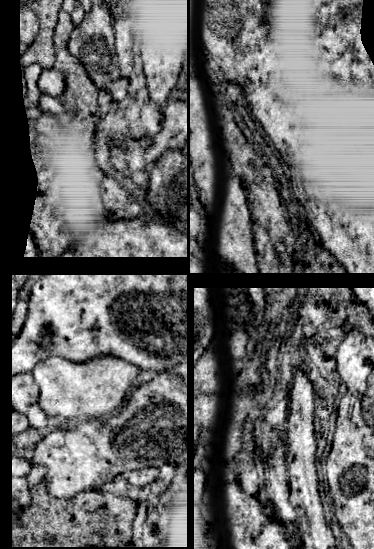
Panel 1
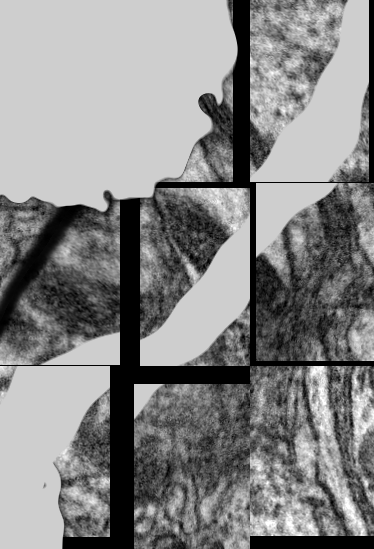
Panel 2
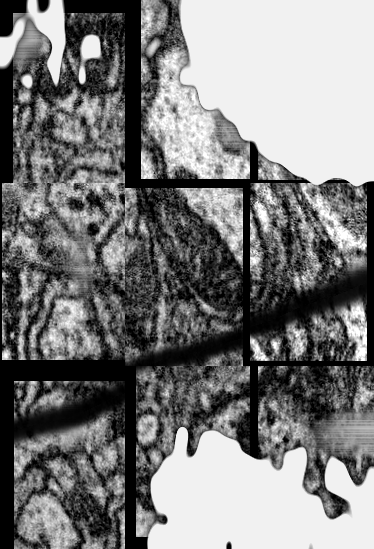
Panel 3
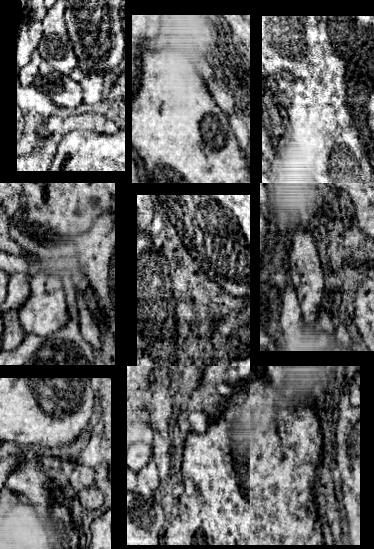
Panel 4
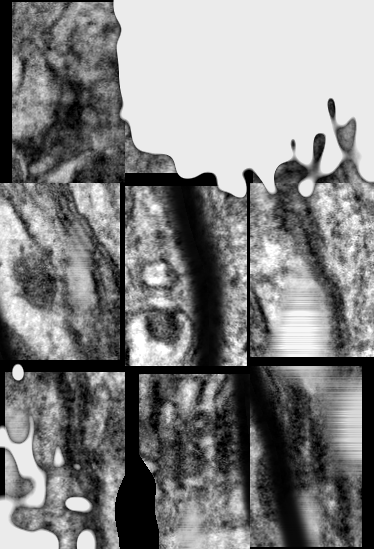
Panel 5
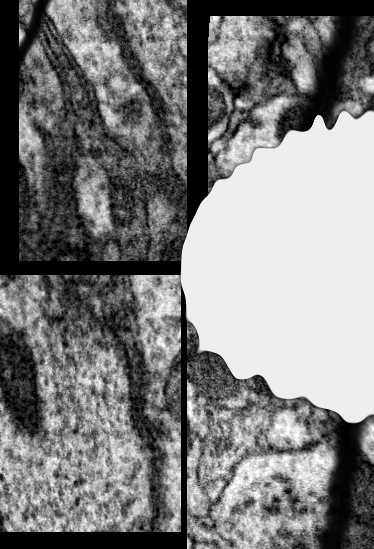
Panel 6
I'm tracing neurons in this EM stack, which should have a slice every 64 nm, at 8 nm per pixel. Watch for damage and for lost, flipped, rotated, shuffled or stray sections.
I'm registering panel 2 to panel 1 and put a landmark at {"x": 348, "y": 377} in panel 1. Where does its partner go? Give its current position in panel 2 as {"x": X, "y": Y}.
{"x": 361, "y": 355}

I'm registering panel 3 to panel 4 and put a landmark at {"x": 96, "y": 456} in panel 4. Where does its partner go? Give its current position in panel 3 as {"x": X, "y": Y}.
{"x": 118, "y": 434}

